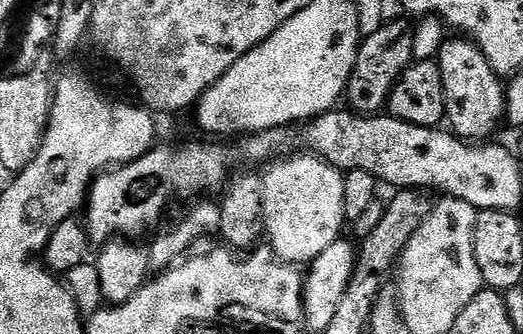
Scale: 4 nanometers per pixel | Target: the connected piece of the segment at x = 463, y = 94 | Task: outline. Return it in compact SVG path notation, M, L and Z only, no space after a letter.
M468 38L456 39L446 39L435 57L443 78L445 120L453 135L460 140L485 142L492 137L489 135L500 126L501 120L503 124L506 119L506 85L491 66L491 62L487 62L483 50L479 50L477 44Z

